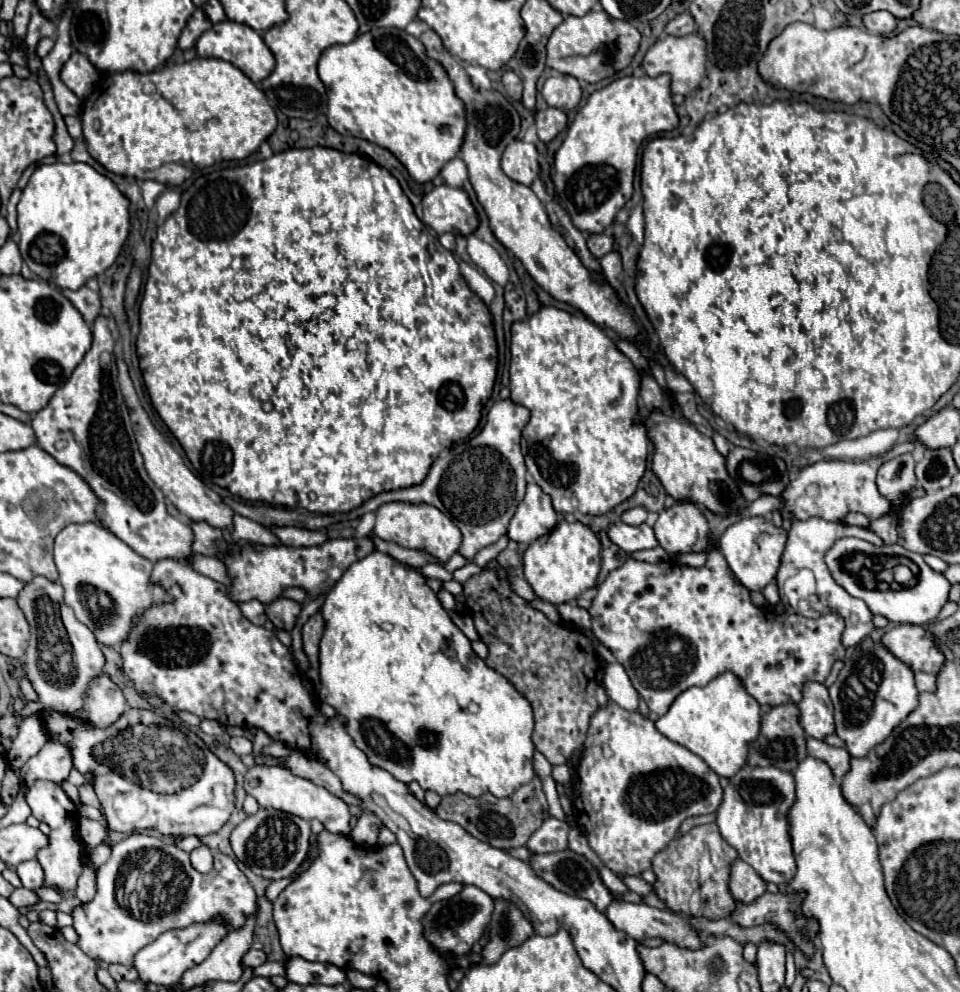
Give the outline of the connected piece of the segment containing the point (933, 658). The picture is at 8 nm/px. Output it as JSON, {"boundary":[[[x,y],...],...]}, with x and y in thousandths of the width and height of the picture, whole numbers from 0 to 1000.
{"boundary":[[[935,630],[925,634],[917,648],[950,676],[975,678],[983,668],[983,660],[975,654],[971,638],[958,630]]]}

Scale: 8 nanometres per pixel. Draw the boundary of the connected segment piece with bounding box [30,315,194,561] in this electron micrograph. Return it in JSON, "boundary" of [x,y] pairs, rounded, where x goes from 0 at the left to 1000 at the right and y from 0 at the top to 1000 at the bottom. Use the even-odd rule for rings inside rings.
{"boundary":[[[108,318],[98,324],[96,340],[96,350],[75,380],[54,398],[50,408],[35,418],[31,428],[38,439],[38,449],[60,467],[79,475],[96,491],[104,505],[102,527],[142,557],[156,566],[196,564],[200,559],[200,533],[173,515],[173,501],[150,475],[133,410],[129,410],[121,382],[119,338]],[[58,447],[63,447],[63,453]]]}

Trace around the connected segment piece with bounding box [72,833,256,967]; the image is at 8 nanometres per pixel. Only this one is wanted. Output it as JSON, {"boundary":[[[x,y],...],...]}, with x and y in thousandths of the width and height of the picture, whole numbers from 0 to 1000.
{"boundary":[[[138,840],[129,848],[117,852],[115,866],[100,876],[100,888],[102,894],[98,906],[77,914],[75,926],[77,939],[81,941],[79,953],[92,965],[108,971],[125,971],[135,975],[140,971],[140,963],[171,939],[196,934],[208,928],[219,928],[225,922],[231,922],[244,936],[248,936],[254,926],[267,918],[267,900],[242,864],[225,860],[221,878],[208,880],[200,874],[196,860],[192,860],[177,848],[150,840]]]}

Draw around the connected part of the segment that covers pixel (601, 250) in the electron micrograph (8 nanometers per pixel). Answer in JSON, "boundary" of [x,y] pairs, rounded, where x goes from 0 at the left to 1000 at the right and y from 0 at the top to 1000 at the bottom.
{"boundary":[[[625,235],[625,237],[615,237],[613,239],[613,251],[617,253],[617,257],[621,261],[627,261],[631,255],[635,255],[638,251],[638,239],[631,237],[631,235]]]}

